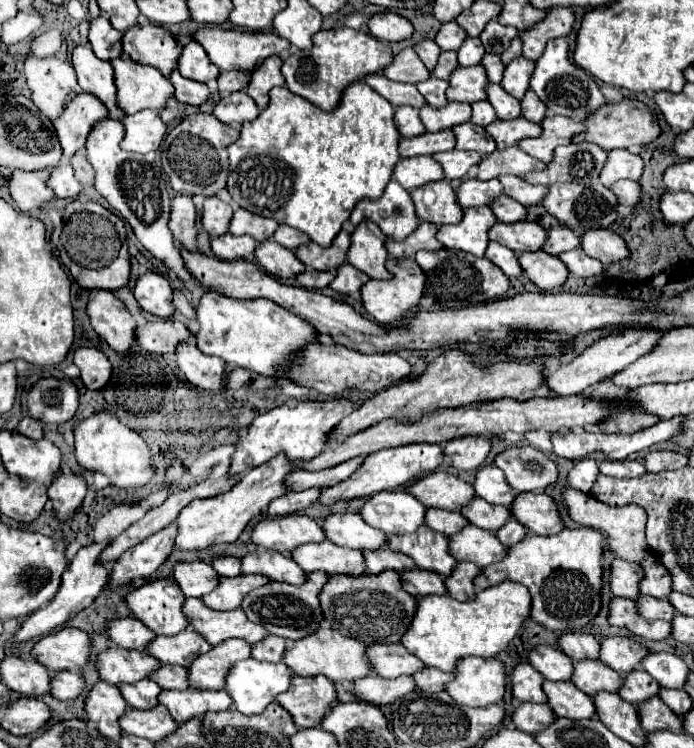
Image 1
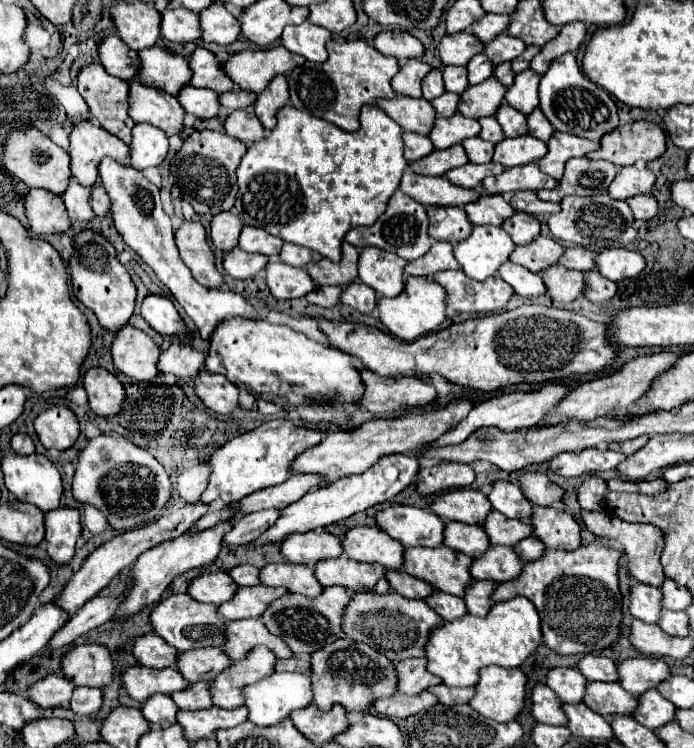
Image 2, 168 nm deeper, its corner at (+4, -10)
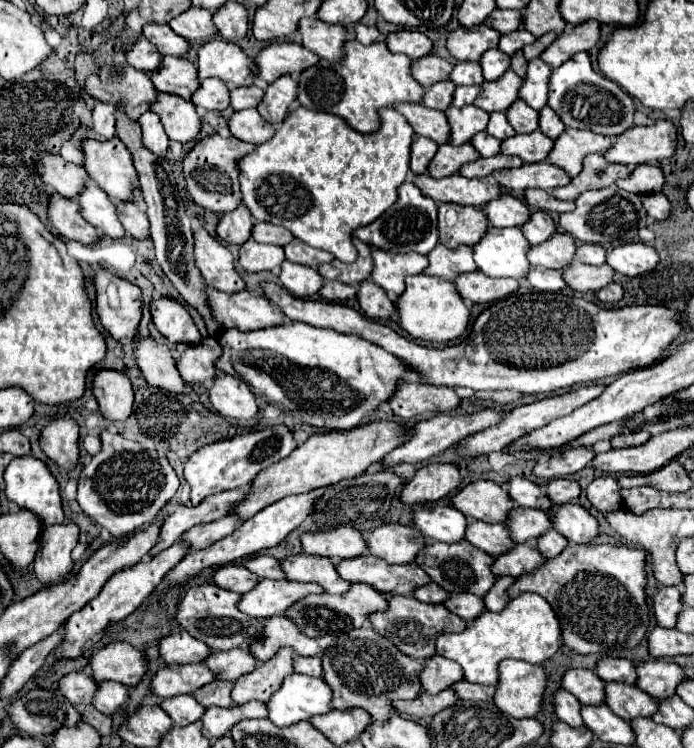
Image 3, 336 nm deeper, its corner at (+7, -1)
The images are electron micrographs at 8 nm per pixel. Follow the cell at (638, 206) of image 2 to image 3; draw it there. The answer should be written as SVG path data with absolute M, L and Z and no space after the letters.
M658 192L658 194L648 194L642 198L642 204L646 206L646 212L654 218L654 220L666 220L672 212L672 204L670 200Z

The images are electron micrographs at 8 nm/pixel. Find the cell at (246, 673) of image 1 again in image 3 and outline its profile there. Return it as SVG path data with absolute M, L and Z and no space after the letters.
M292 674L290 678L286 678L284 686L278 690L278 694L274 694L274 698L270 698L266 706L270 710L268 718L276 726L292 726L298 722L308 722L312 716L330 712L332 710L330 702L332 702L332 690L322 678L306 678L304 674Z

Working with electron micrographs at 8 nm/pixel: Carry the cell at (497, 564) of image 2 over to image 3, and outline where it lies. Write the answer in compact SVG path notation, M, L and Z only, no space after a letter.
M532 542L526 544L518 544L514 550L510 550L510 554L502 554L494 560L494 574L496 576L512 576L518 578L522 574L530 574L534 570L538 570L546 560L542 558L542 554L536 550L536 546Z

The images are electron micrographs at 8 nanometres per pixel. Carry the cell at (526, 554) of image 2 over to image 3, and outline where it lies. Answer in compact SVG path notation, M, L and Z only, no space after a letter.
M550 528L538 542L536 542L536 548L540 550L540 554L544 554L544 558L546 560L550 560L550 558L556 558L558 554L562 554L566 548L568 548L568 540L562 536L562 534L558 534L554 528Z

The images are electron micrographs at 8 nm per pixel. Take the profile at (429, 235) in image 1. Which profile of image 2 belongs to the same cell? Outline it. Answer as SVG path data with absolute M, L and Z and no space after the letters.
M435 241L423 257L409 261L403 271L407 277L409 275L431 277L433 273L443 269L461 269L461 267L457 267L457 261L453 259L453 245L447 241Z

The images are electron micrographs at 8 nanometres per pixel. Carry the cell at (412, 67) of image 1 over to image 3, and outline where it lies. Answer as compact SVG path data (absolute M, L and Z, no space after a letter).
M428 54L426 58L420 58L418 62L412 64L412 74L414 78L424 86L424 88L430 88L432 84L436 82L442 82L442 80L450 80L450 72L452 72L452 64L434 56L434 54Z

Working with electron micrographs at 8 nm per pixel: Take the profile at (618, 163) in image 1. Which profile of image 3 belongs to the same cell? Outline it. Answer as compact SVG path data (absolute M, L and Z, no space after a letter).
M642 164L634 170L634 174L630 178L618 180L616 186L626 190L626 192L640 194L640 196L654 194L654 192L660 192L662 186L664 186L664 172L658 166Z

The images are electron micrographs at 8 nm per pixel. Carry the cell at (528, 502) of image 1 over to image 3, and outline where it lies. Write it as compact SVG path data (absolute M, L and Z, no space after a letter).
M580 504L560 506L558 512L550 510L550 516L554 518L554 530L566 536L572 544L588 544L602 534L598 520Z

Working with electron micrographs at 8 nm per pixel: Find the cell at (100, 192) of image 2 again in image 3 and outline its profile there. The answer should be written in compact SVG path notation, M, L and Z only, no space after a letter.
M114 200L114 204L118 206L118 216L122 218L122 226L126 226L126 232L132 238L146 240L150 236L150 222L148 222L146 212L134 204L118 202L118 200Z

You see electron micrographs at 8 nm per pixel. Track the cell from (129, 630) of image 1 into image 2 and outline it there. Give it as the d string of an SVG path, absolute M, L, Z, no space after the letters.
M147 633L143 637L137 637L133 641L133 649L131 649L133 657L137 659L137 663L145 665L145 667L175 667L175 657L177 657L177 649L169 647L159 635L155 633Z

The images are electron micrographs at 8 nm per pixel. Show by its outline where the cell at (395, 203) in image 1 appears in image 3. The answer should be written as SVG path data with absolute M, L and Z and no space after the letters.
M404 182L398 188L398 202L386 210L376 222L370 226L358 228L354 236L358 236L362 242L368 246L386 250L386 252L396 252L396 254L406 254L406 252L418 252L418 254L428 254L436 244L438 244L438 202L434 202L430 196L424 196L418 186L412 182Z

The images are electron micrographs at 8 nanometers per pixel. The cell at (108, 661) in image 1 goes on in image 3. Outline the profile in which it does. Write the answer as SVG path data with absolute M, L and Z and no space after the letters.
M200 664L194 666L168 666L164 670L160 670L154 678L152 678L152 692L160 698L174 698L180 694L192 694L198 688L210 684L216 680L216 674Z

